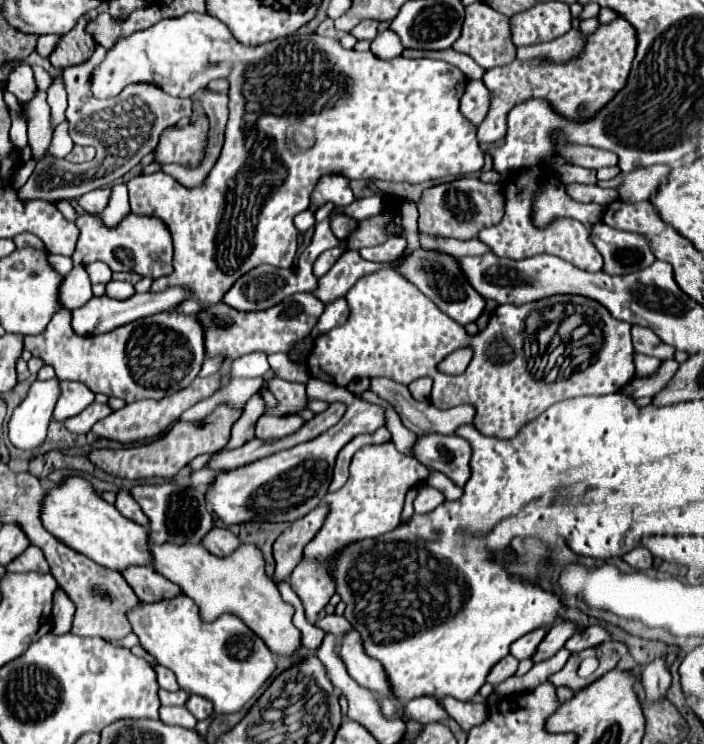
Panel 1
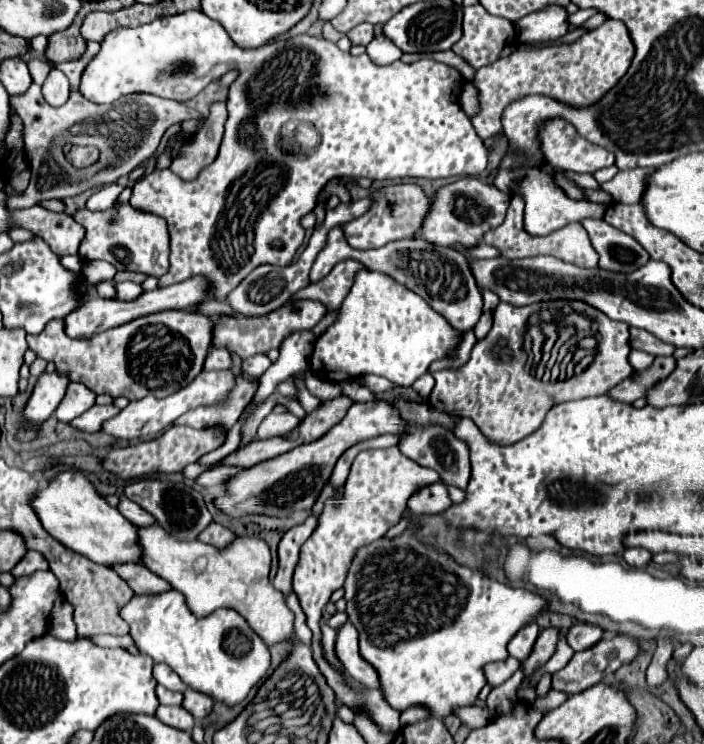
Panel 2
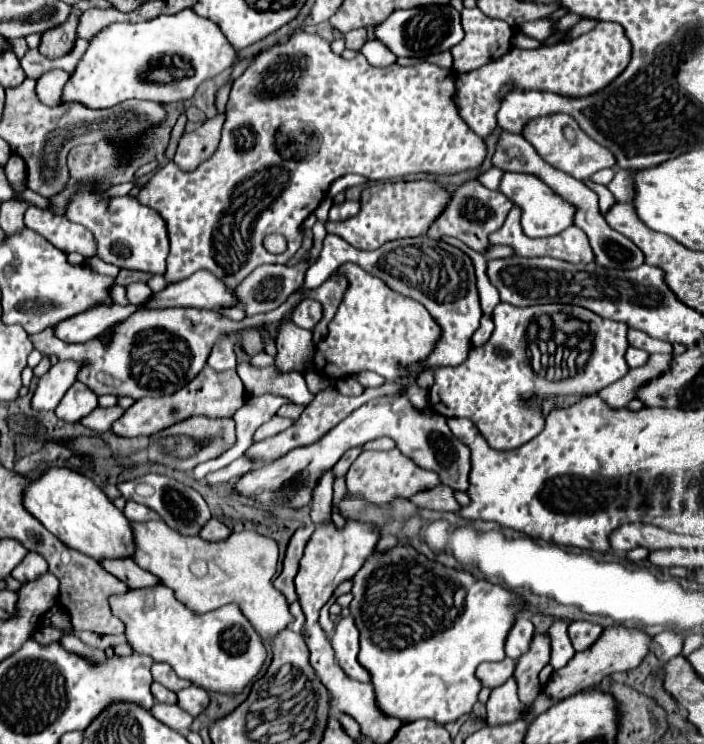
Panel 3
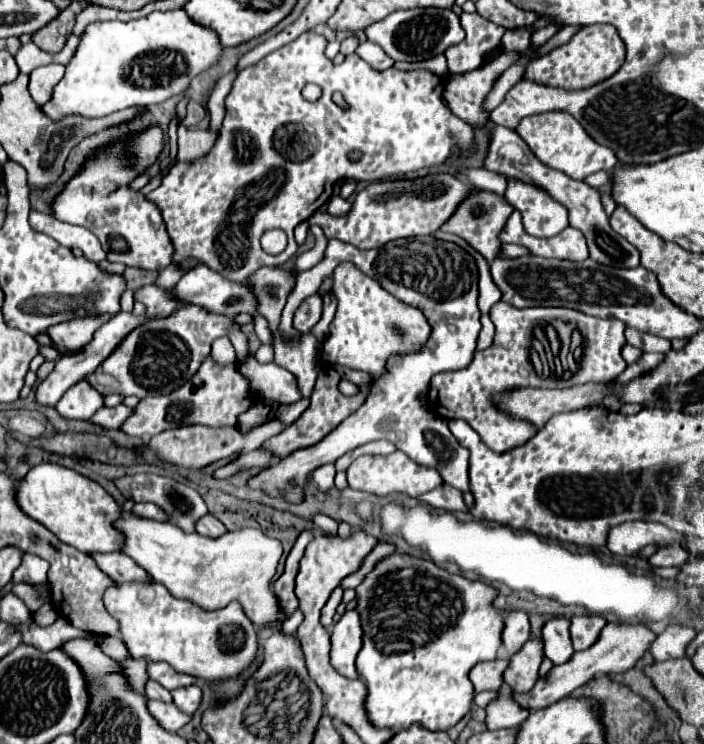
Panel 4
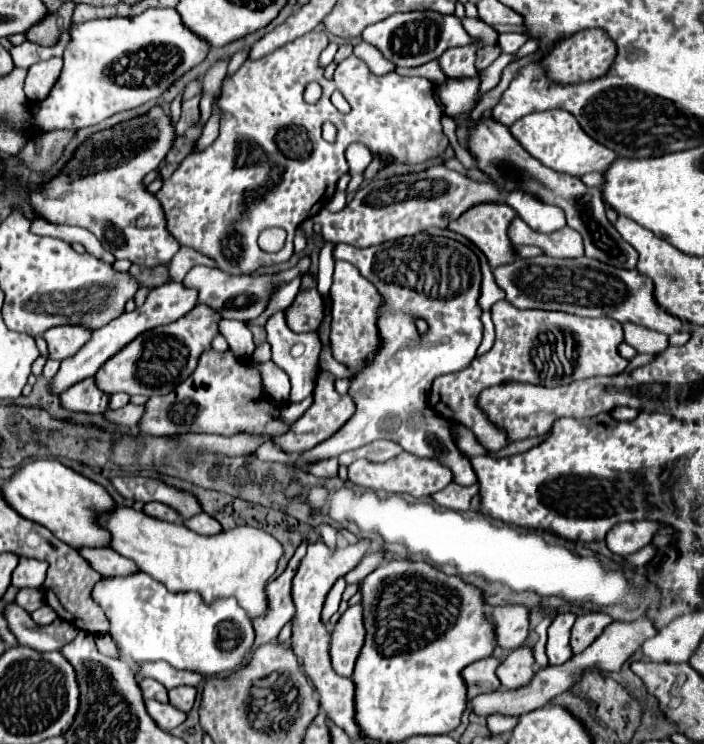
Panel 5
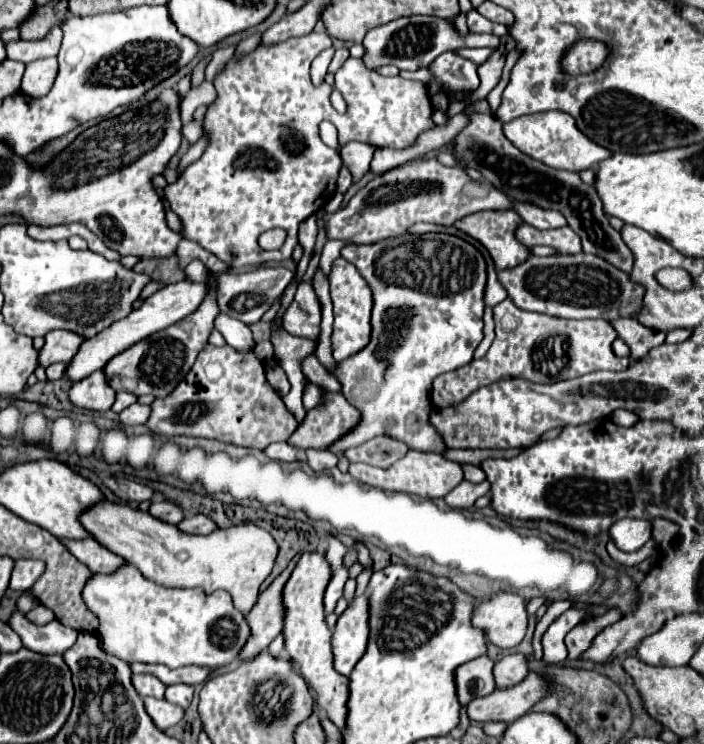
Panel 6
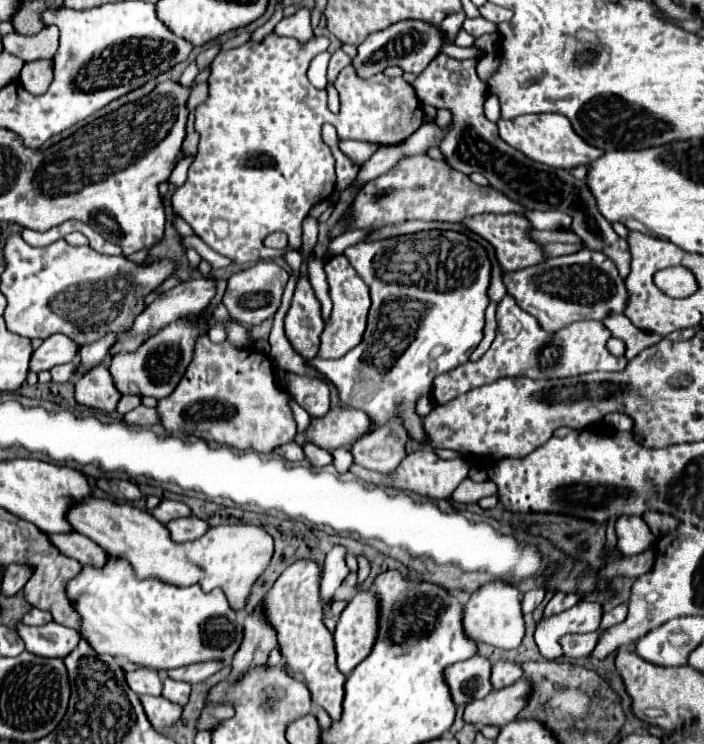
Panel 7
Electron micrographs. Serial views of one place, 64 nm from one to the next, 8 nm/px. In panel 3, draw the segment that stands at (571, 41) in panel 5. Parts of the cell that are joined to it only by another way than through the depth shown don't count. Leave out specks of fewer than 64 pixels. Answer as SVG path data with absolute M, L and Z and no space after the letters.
M598 22L590 32L578 36L572 42L558 42L538 50L512 48L496 62L488 62L486 66L466 74L456 74L454 104L462 120L478 136L486 136L496 128L496 110L500 108L496 94L508 80L514 82L514 88L534 88L556 94L584 96L604 88L606 82L612 82L612 78L616 78L616 74L628 66L630 50L632 46L624 36L624 30L614 22Z

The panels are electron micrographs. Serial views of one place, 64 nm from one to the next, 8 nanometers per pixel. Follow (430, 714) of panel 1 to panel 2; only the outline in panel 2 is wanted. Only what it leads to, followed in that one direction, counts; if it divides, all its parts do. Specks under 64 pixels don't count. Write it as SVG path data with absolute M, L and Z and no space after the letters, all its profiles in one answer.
M408 710L408 712L402 714L400 724L402 726L408 726L408 724L414 724L418 720L424 720L424 718L428 718L428 714L424 714L424 710Z

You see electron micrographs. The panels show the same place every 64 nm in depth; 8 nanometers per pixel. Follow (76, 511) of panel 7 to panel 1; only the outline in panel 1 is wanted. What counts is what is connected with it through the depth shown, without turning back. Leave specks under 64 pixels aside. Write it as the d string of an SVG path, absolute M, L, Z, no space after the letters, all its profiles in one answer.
M150 540L152 568L192 598L204 622L228 612L242 618L242 622L256 632L266 646L276 654L294 654L300 648L300 630L292 624L294 608L286 604L276 584L266 576L266 562L256 544L240 544L232 554L216 558L202 544L178 546L172 542L156 544Z

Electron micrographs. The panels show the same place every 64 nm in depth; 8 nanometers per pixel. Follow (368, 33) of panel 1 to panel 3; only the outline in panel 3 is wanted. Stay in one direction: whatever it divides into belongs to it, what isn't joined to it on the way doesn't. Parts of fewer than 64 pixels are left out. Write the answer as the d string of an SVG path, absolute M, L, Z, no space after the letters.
M360 28L360 30L352 30L344 36L344 42L346 42L346 48L350 50L360 50L360 46L366 42L366 28Z

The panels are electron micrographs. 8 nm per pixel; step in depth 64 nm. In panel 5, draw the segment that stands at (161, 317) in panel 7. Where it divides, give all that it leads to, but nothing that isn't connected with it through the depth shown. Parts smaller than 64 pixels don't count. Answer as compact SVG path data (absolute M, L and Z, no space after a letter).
M170 282L170 284L164 284L164 286L152 288L152 292L148 294L143 306L136 308L132 312L125 312L106 326L95 330L90 336L90 340L78 350L78 354L74 354L72 358L62 362L56 378L52 380L52 392L62 394L72 384L76 384L76 382L80 382L80 380L84 380L88 376L94 376L106 360L110 360L116 352L120 352L136 336L178 320L180 316L188 314L196 304L198 304L198 290L186 288L182 282Z

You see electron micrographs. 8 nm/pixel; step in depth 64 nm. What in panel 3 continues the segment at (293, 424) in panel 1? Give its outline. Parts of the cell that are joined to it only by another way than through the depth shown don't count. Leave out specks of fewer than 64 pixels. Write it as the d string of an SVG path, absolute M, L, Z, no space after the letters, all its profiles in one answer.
M274 416L272 420L268 420L266 424L262 424L262 426L256 430L252 442L260 442L260 440L264 440L264 438L276 436L276 434L280 434L282 430L286 430L286 428L290 428L290 426L292 426L292 420L288 420L288 418L280 418L280 416Z

